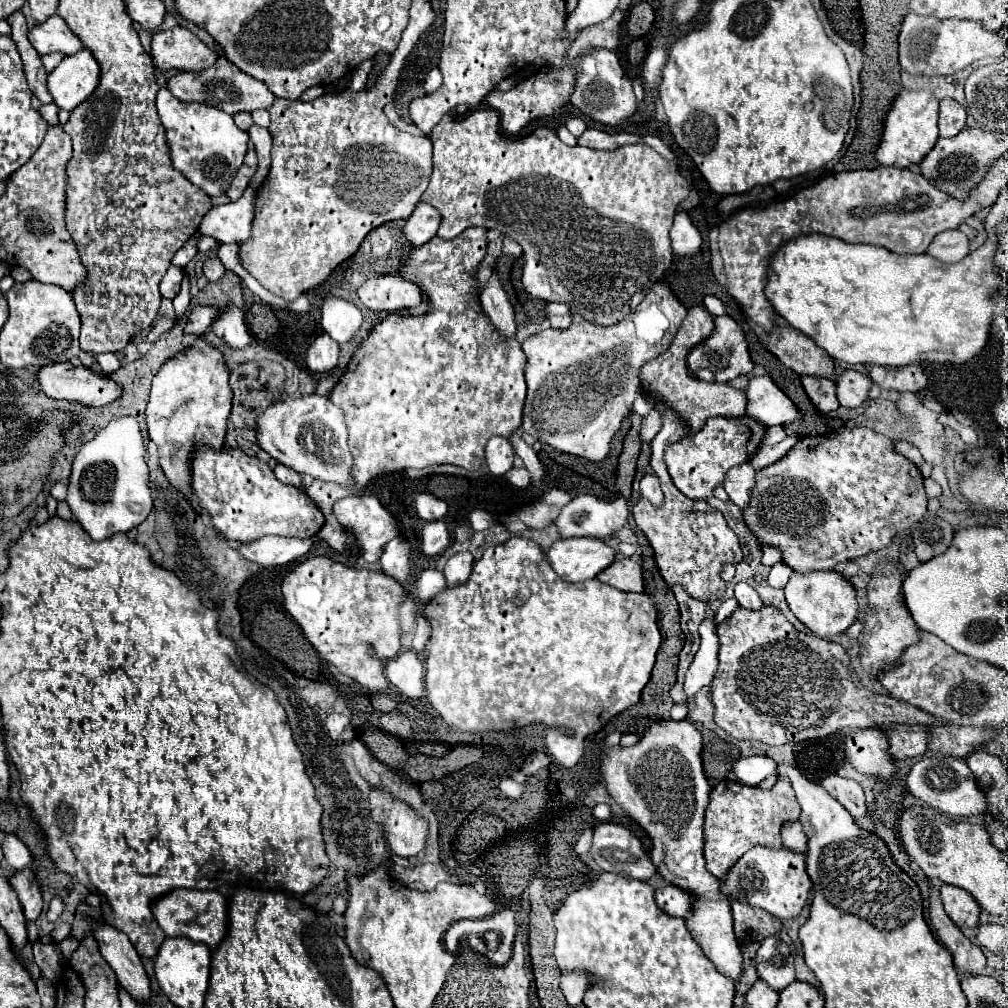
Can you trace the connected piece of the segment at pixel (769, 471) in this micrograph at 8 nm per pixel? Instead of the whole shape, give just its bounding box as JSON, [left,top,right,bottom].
[743,427,927,573]

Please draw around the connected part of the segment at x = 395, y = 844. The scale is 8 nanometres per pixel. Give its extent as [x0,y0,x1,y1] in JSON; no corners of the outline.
[371,787,429,857]

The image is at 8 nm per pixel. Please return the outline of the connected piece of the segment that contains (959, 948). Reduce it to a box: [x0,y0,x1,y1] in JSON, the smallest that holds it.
[931,889,987,975]

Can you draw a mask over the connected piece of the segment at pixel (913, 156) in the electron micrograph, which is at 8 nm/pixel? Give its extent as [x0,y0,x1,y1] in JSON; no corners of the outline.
[875,89,939,169]

